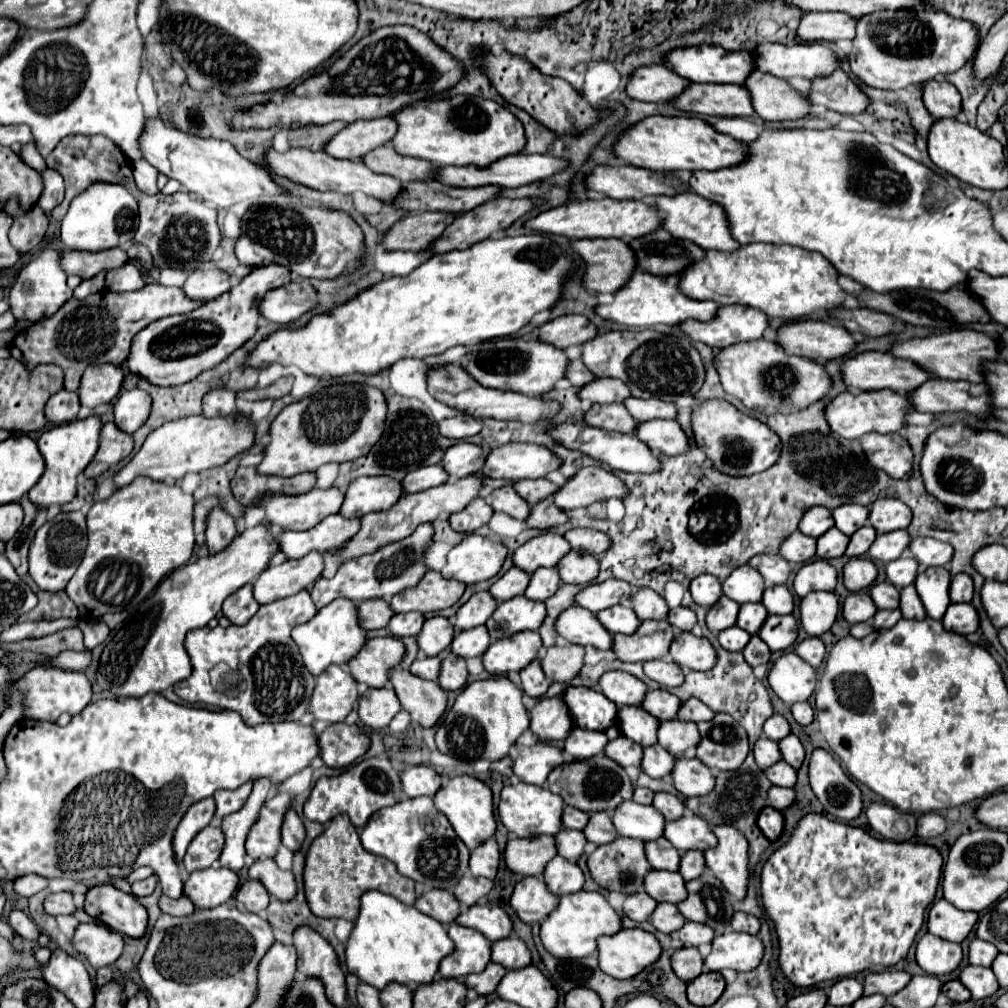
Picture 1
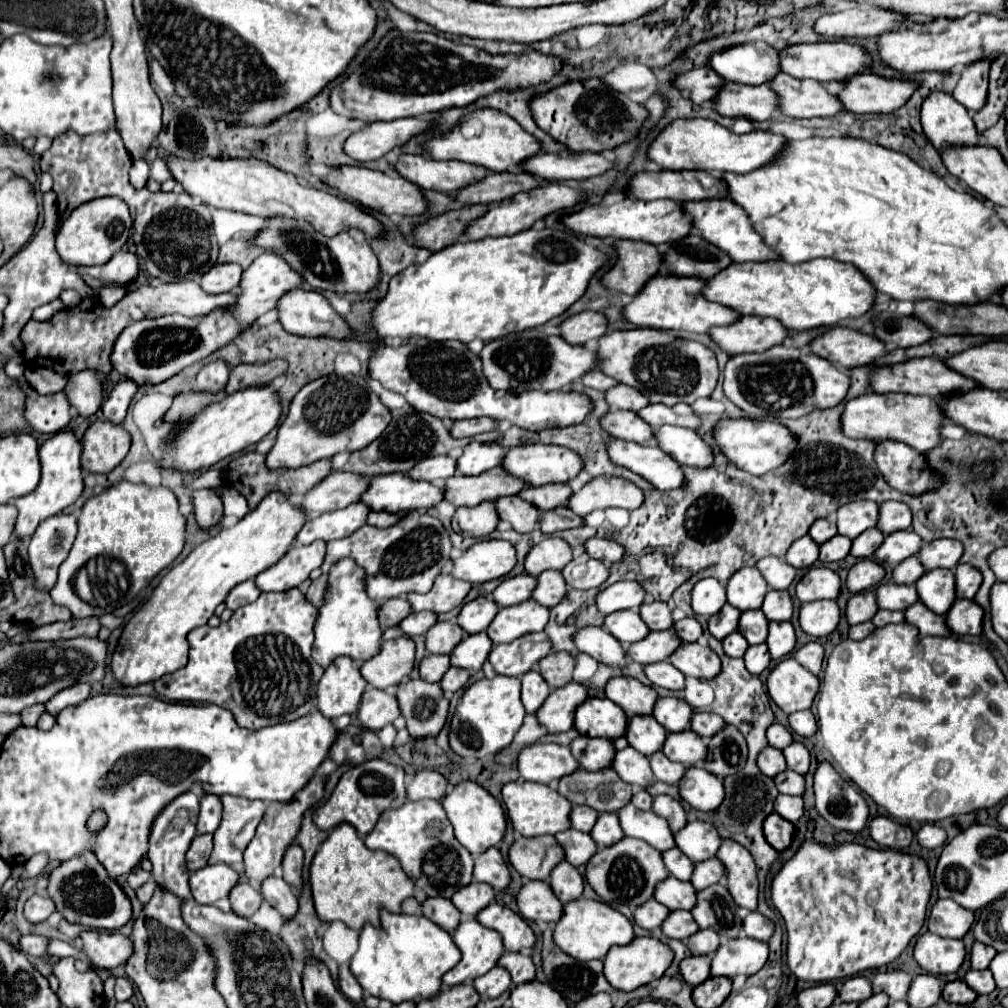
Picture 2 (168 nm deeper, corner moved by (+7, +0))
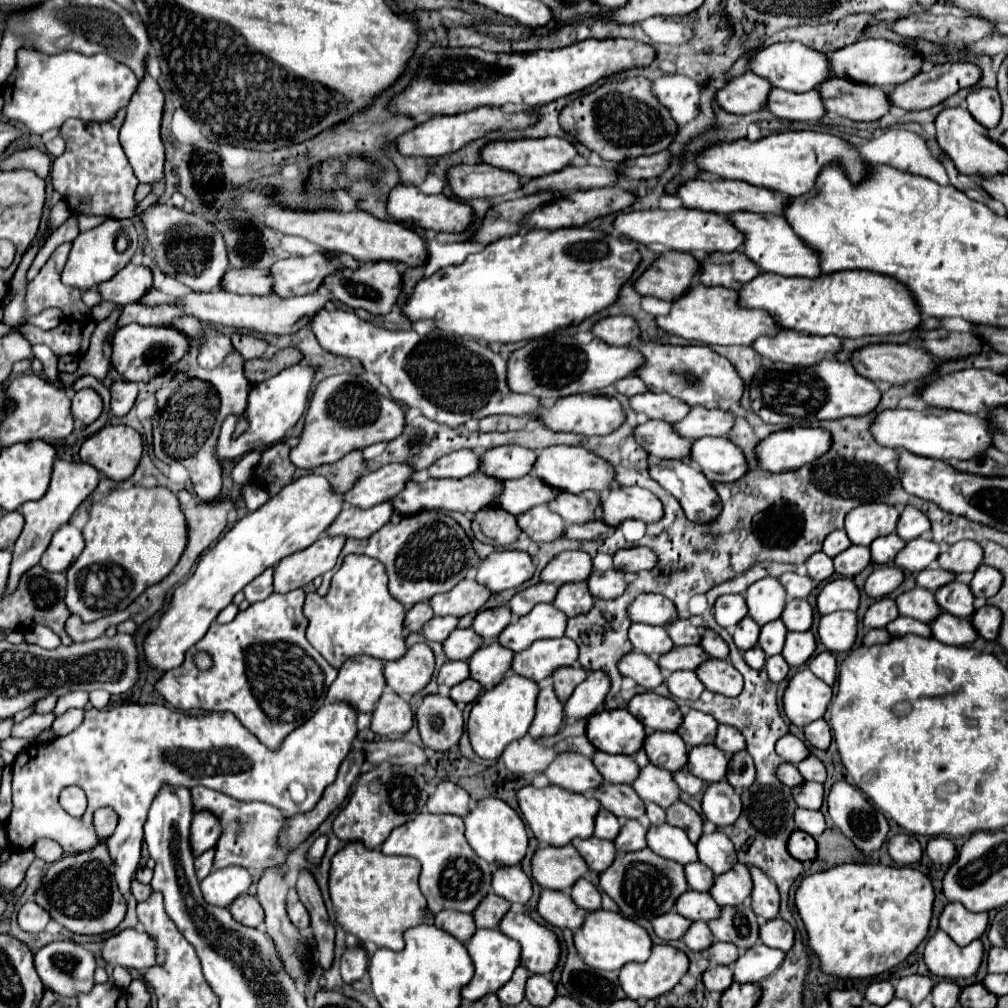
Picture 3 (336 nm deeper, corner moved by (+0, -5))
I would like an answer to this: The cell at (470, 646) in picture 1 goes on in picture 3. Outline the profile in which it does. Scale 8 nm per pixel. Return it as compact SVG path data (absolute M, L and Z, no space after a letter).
M498 642L482 646L468 660L468 664L470 664L470 678L478 680L484 688L496 686L502 680L504 672L510 670L512 656L514 656L512 650L500 646Z

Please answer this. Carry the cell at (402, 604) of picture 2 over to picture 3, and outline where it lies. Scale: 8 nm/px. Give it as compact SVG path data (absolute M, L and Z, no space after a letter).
M428 602L414 604L412 608L406 610L404 630L406 630L406 632L420 632L420 628L424 626L424 622L428 622L432 616L434 616L434 612L432 612L432 608L428 606Z

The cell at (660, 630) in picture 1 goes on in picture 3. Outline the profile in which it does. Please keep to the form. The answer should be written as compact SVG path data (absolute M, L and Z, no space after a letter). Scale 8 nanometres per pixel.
M692 644L692 646L674 646L670 652L666 652L658 658L658 666L660 666L660 670L666 670L666 672L694 670L706 658L708 658L708 654L704 654L704 650L696 644Z

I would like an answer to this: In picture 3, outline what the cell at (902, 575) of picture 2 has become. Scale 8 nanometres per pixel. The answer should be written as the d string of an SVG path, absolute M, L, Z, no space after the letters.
M926 568L926 570L920 570L918 574L916 574L916 584L920 586L920 588L926 588L926 590L938 590L940 586L944 586L944 584L948 584L948 582L952 582L954 580L954 576L952 574L948 574L948 572L944 572L944 570L930 570L930 568Z

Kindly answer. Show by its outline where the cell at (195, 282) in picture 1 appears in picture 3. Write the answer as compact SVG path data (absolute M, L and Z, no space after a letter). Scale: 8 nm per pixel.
M230 268L220 286L226 292L234 294L270 294L272 292L272 276L270 270L256 270L256 268Z

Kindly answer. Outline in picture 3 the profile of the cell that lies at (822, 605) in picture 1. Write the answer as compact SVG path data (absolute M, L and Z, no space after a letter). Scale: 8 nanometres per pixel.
M832 612L818 622L820 642L830 652L848 652L856 640L856 614L854 612Z

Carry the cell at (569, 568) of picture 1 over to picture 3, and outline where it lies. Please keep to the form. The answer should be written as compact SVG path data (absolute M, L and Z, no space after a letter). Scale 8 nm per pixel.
M592 570L586 584L594 598L616 598L626 588L624 572L620 572L620 570L606 570L606 572Z

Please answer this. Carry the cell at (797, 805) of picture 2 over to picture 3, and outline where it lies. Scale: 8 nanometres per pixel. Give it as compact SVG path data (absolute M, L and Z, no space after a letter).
M796 808L794 812L794 822L798 830L808 832L810 836L818 836L826 824L824 824L824 816L818 810L806 810L806 808Z

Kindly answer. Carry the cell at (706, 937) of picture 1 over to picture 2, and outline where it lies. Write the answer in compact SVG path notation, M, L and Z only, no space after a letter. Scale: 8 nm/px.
M701 929L689 939L683 941L693 955L713 955L717 951L717 945L721 945L721 939L711 929Z

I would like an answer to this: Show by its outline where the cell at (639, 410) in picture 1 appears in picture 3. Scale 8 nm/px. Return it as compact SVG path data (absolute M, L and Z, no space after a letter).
M692 406L684 420L674 422L672 428L688 440L696 440L702 436L726 436L732 428L734 418L724 410L708 410L704 406Z

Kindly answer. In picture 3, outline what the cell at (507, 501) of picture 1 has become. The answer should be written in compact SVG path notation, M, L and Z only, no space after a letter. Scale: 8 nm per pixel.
M544 504L518 514L516 520L518 520L520 530L526 532L536 542L556 540L564 532L564 520L558 514L550 512Z

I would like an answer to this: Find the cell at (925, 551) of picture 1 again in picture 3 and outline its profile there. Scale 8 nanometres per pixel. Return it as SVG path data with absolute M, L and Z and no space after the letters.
M960 540L946 552L940 552L938 566L952 574L974 572L982 564L982 548L972 540Z

